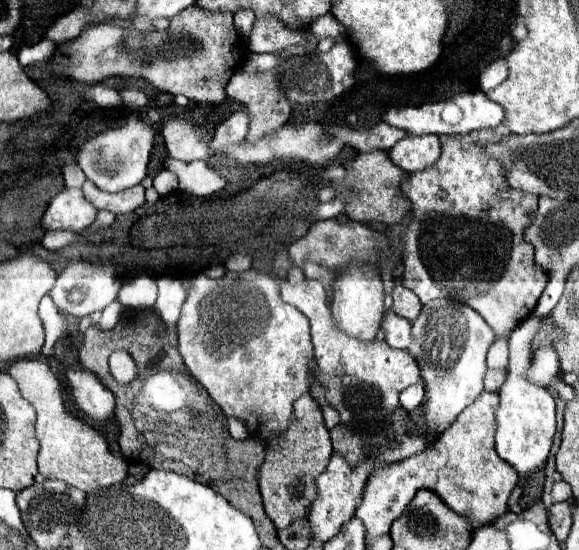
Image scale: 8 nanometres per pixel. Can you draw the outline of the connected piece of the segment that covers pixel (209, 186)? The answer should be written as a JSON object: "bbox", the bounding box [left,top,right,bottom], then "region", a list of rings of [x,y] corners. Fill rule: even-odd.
{"bbox":[166,158,226,196],"region":[[[166,158],[166,168],[174,170],[180,180],[180,190],[192,196],[212,196],[226,188],[226,178],[222,178],[214,168],[208,168],[204,162],[178,162]]]}

